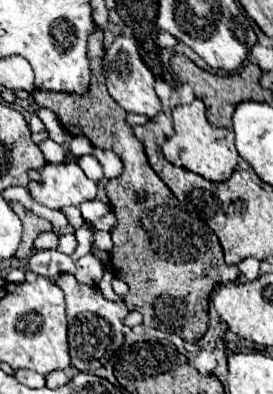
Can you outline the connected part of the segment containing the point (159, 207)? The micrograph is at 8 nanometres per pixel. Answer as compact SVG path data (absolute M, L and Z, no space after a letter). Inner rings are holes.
M99 27L89 37L87 53L91 61L91 87L85 97L37 89L33 99L39 107L51 109L71 135L93 139L95 147L111 149L123 161L121 177L107 181L105 193L117 217L117 225L111 229L111 263L115 277L129 285L125 305L139 311L145 317L145 325L195 343L209 327L207 305L213 287L235 281L239 269L223 261L223 249L217 235L197 213L183 209L171 189L157 177L145 157L141 141L125 123L127 113L109 97L103 75L103 31Z

